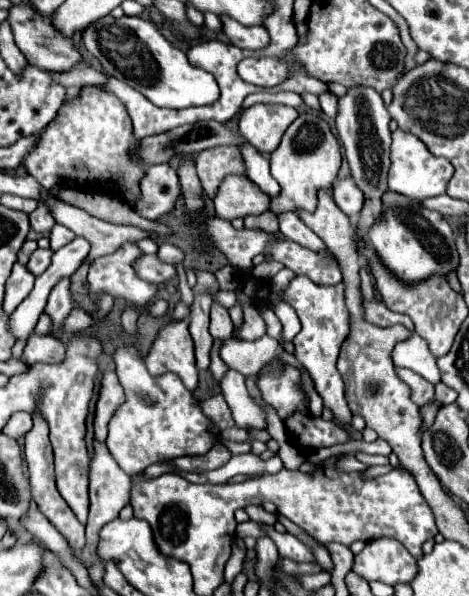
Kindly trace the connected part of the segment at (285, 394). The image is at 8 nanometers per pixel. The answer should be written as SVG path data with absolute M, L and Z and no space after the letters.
M286 366L278 376L258 376L258 388L262 392L262 398L278 410L282 420L286 420L294 410L302 410L302 406L308 402L308 396L302 390L300 372L292 366Z

